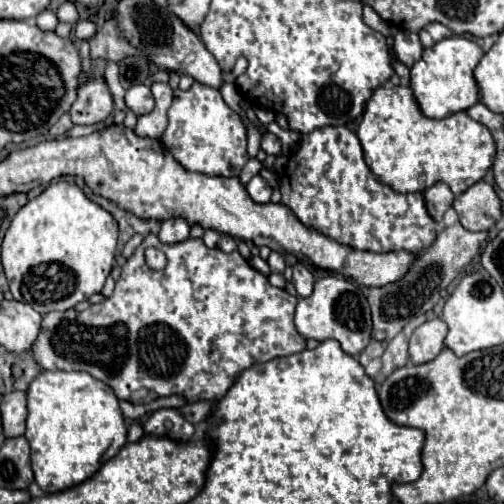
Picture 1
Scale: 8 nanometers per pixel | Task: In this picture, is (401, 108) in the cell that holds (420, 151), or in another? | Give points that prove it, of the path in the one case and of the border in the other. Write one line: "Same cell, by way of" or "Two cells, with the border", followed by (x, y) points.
Same cell, by way of (416, 148), (405, 140), (405, 125)

